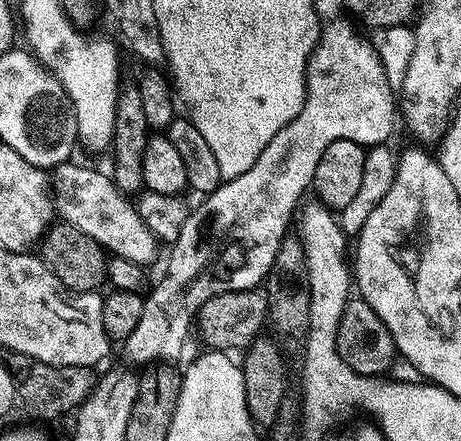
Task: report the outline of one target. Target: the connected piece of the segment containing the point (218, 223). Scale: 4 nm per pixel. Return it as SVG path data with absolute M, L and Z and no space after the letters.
M337 20L334 24L326 23L321 33L321 39L312 55L309 56L309 65L306 68L306 94L303 106L299 110L299 114L295 114L295 118L291 118L291 122L287 122L287 126L283 126L283 130L279 130L279 134L275 134L275 138L271 138L271 142L267 142L267 147L263 149L263 154L259 154L259 158L255 158L255 166L251 166L251 170L247 170L247 174L239 174L235 178L222 182L214 192L208 193L204 197L205 200L198 208L194 207L189 213L187 222L183 222L183 230L179 230L179 238L172 244L169 261L165 264L165 277L154 286L145 296L145 305L143 306L143 322L139 322L139 326L135 326L135 330L131 330L131 334L123 342L125 348L125 356L129 360L134 360L137 364L152 365L154 362L169 362L172 356L177 356L181 352L181 343L185 340L185 327L192 325L197 318L197 312L203 306L203 302L207 302L212 296L218 296L224 292L234 292L235 290L247 290L248 288L258 287L268 276L271 266L275 262L275 254L282 251L285 240L285 231L290 231L291 221L294 219L295 213L298 211L299 205L302 203L303 197L306 195L307 189L312 185L315 178L315 166L319 166L319 158L323 158L323 150L327 150L327 146L331 146L331 142L339 142L340 140L350 140L356 144L366 146L381 146L386 143L385 140L393 132L393 104L395 108L395 98L389 84L385 78L385 72L380 64L374 47L357 36L348 22L345 20Z

